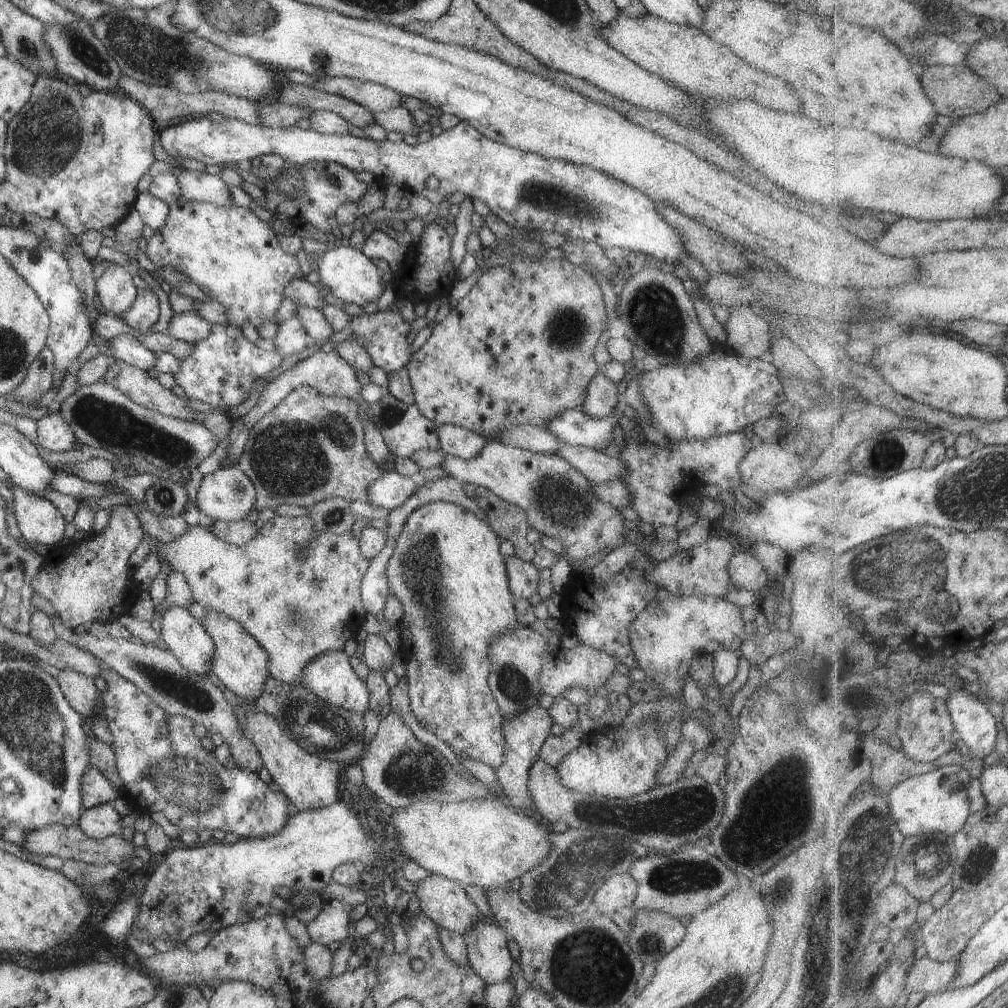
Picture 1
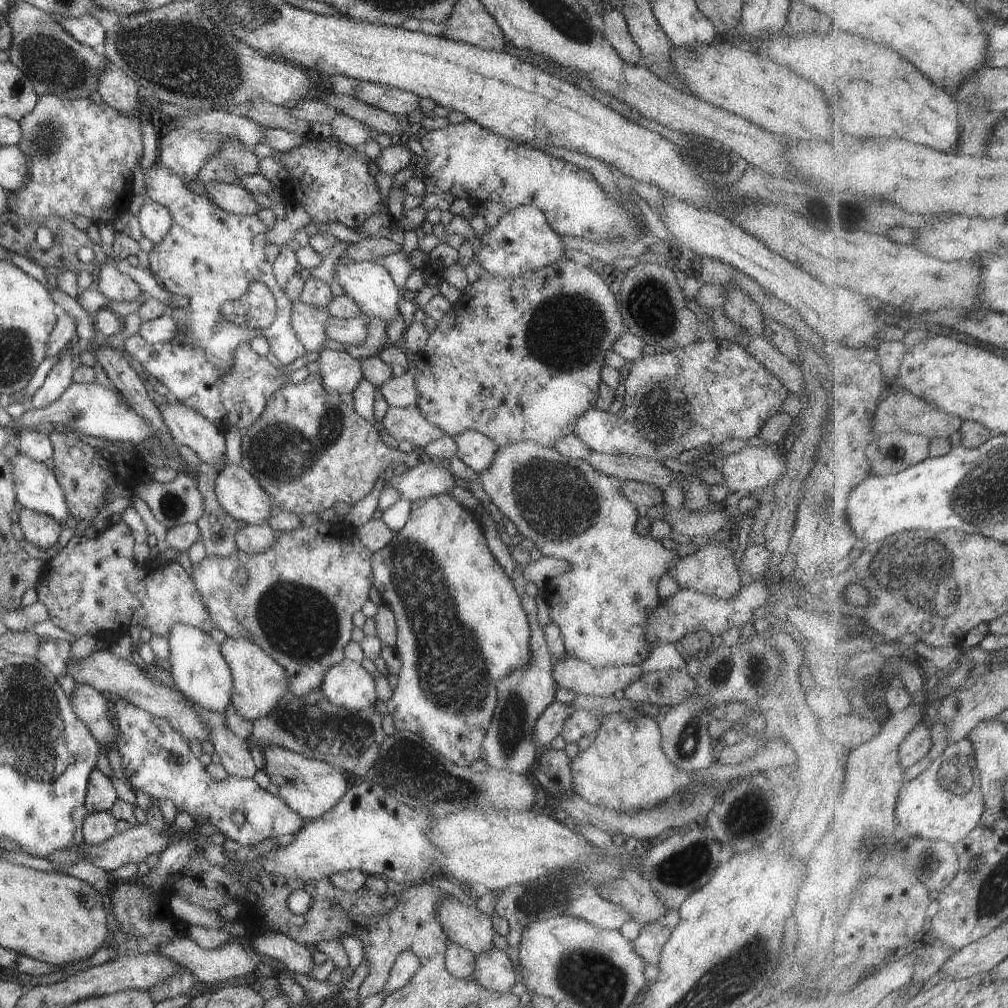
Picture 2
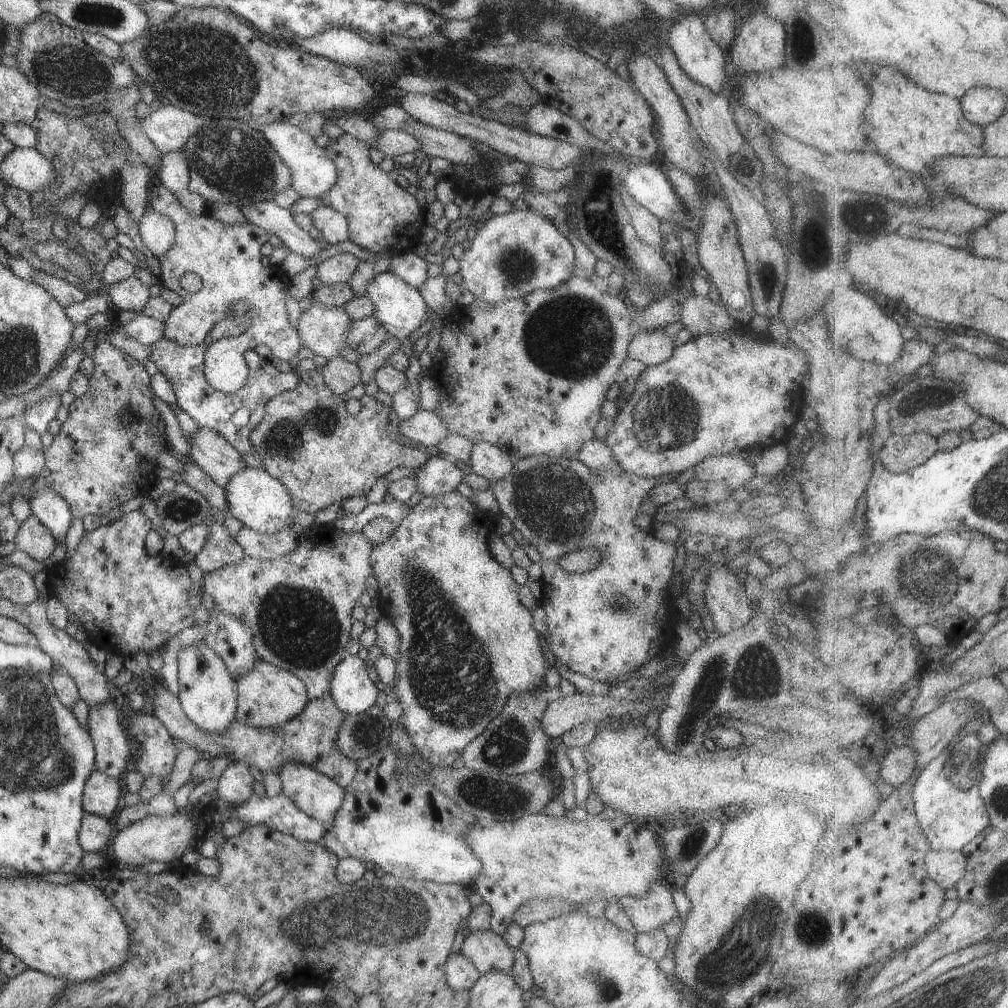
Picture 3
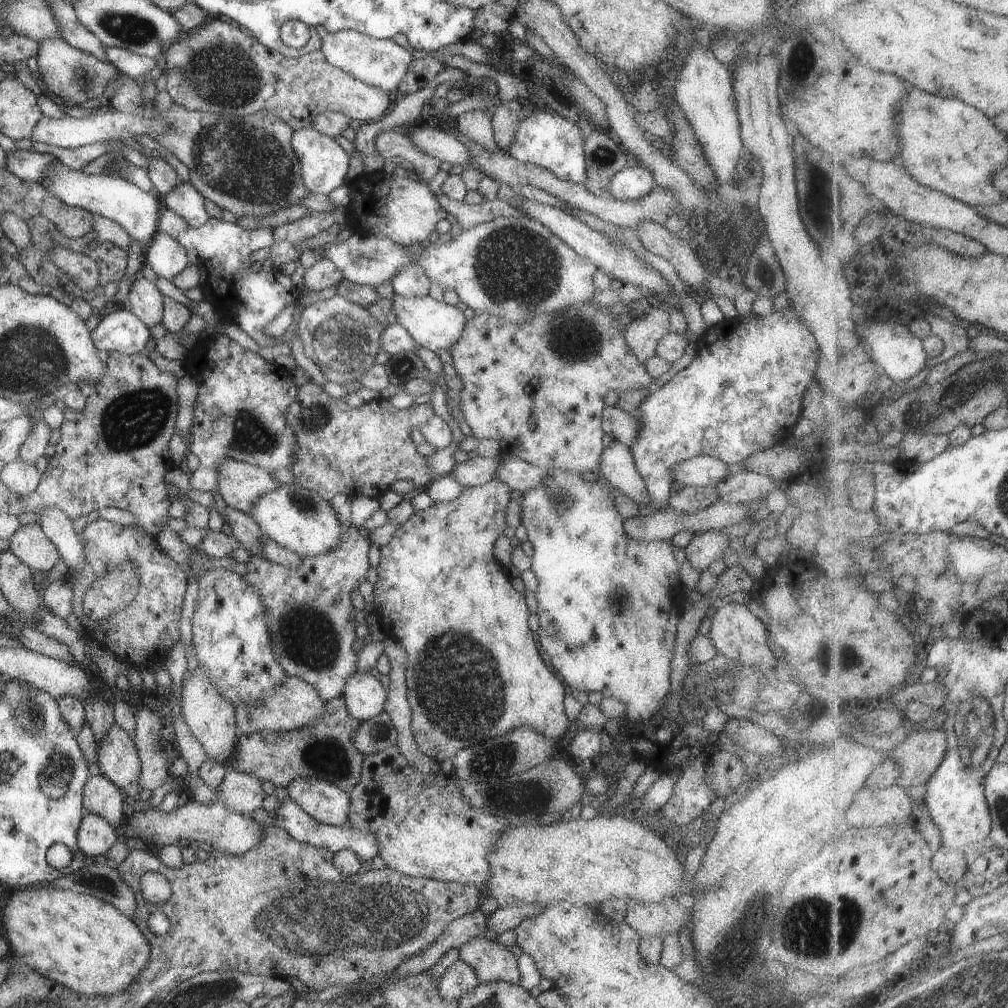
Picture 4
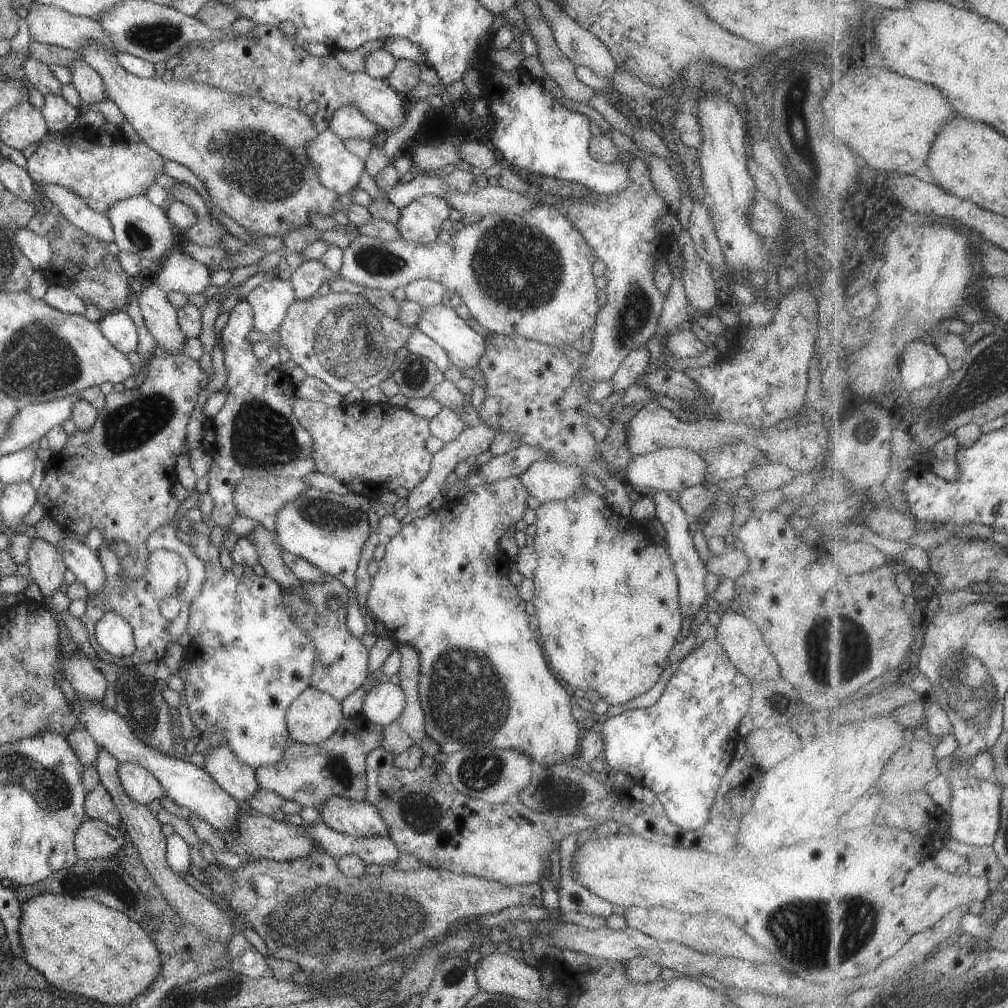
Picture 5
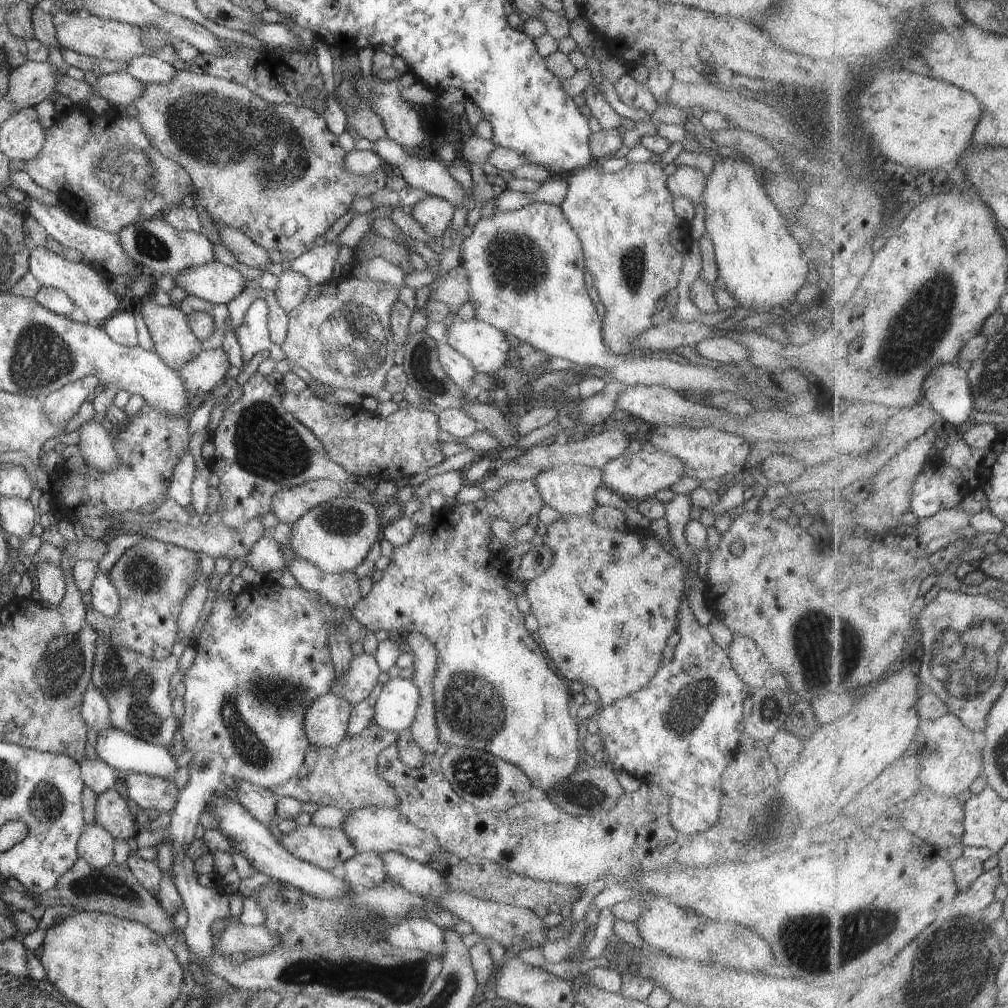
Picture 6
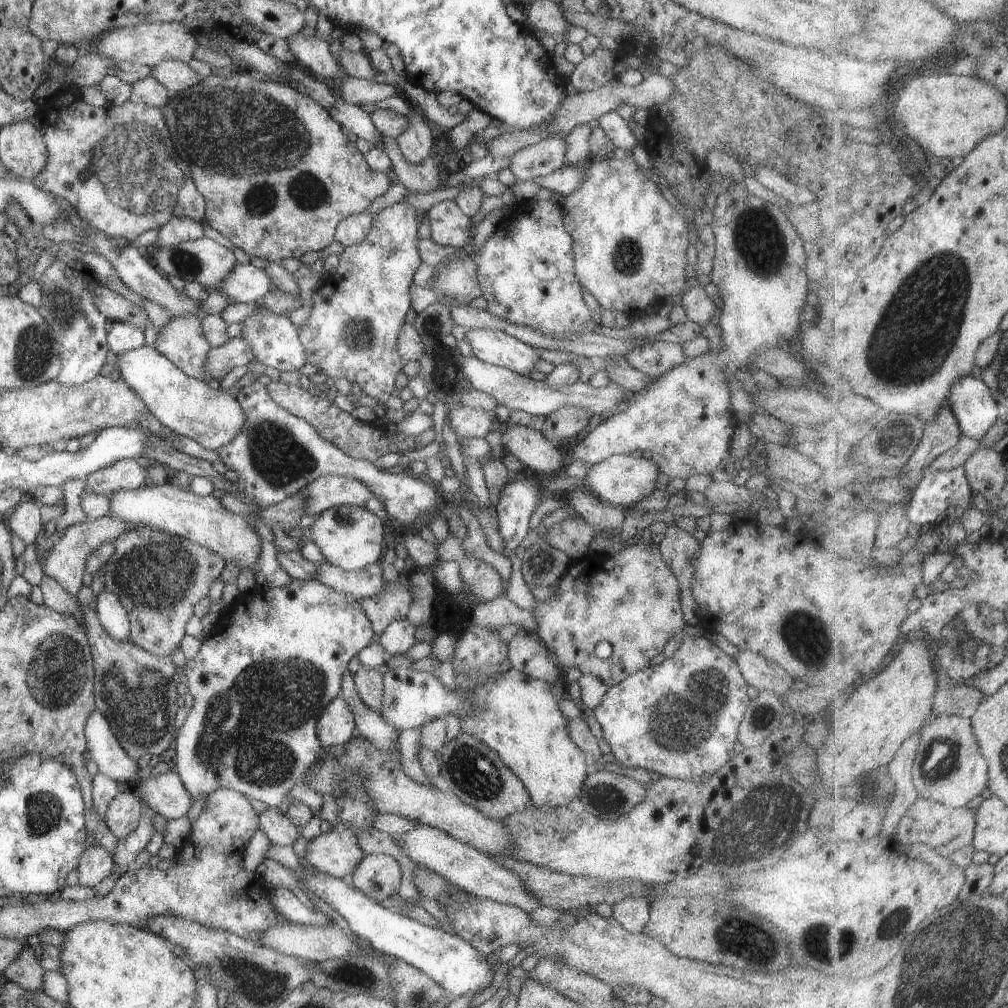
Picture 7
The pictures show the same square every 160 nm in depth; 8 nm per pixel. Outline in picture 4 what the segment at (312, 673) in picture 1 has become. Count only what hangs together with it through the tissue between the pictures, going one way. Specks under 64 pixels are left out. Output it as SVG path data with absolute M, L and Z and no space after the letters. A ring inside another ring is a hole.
M357 671L345 682L341 698L345 702L347 714L357 721L363 721L383 710L387 688L383 688L371 674Z

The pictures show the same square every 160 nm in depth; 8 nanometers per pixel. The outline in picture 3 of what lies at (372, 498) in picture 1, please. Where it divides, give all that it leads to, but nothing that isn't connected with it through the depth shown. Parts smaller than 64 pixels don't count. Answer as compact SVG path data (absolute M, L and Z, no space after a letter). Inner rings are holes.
M434 457L417 472L417 492L423 495L441 495L455 491L465 474L463 465L450 458Z

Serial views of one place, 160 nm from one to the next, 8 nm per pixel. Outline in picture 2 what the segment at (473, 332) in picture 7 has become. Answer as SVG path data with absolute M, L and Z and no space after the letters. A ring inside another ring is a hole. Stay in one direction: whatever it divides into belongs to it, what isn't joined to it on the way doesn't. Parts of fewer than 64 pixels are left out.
M370 261L344 262L336 264L334 274L336 275L336 282L345 291L345 295L351 298L359 306L359 310L366 318L379 318L385 323L399 315L397 302L403 296L404 290L397 288L395 282L391 281L389 272Z

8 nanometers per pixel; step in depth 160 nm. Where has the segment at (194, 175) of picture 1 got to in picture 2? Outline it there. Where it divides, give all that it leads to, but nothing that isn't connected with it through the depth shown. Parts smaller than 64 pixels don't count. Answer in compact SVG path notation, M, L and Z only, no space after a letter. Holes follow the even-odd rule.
M209 182L204 186L208 199L224 212L237 215L253 215L261 210L253 195L239 184Z

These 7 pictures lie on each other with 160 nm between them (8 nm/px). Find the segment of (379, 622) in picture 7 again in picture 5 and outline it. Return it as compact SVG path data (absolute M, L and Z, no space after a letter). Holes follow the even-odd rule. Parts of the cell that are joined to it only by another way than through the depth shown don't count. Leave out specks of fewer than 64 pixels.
M518 477L505 478L470 488L461 499L445 500L437 510L425 514L423 518L415 517L409 524L403 524L393 538L384 542L385 555L377 562L379 568L371 579L371 588L369 588L365 606L371 616L385 626L387 636L393 642L413 646L413 649L417 650L417 654L419 654L417 692L419 692L421 709L425 714L425 732L430 738L433 738L434 742L437 742L441 753L449 755L466 747L517 750L517 752L525 754L535 768L549 768L553 764L570 762L577 750L579 730L570 712L574 698L569 698L561 686L562 684L555 682L537 639L537 633L529 630L529 616L525 613L525 602L519 598L516 587L508 580L508 570L512 560L499 550L498 544L501 534L521 520L524 510L527 509L528 497L529 492L519 482Z

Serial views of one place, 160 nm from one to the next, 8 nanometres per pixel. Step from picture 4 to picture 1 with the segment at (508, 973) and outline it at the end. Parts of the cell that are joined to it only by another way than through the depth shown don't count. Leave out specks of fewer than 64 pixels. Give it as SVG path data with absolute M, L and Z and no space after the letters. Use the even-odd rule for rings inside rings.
M429 873L414 884L413 894L419 901L420 912L437 927L464 936L464 932L483 917L458 882Z

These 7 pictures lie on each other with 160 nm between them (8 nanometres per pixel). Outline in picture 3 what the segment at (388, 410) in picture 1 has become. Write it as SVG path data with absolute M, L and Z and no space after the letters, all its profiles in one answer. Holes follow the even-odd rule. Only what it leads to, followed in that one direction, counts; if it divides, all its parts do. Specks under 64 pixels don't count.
M420 409L409 420L399 422L394 429L405 434L409 440L417 442L421 449L437 446L437 442L441 442L449 434L443 420L439 420L437 416Z

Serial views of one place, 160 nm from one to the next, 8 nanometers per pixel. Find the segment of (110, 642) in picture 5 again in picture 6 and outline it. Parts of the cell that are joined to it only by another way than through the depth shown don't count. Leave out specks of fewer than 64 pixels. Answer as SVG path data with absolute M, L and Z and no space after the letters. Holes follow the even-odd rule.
M97 569L91 584L89 594L89 609L100 614L101 617L113 617L119 610L120 599L115 586L109 582L106 574Z

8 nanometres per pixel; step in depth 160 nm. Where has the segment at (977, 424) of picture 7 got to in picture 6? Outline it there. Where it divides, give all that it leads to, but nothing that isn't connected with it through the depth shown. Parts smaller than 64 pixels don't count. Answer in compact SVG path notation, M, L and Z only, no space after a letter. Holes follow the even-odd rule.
M955 362L938 365L928 375L927 381L924 382L924 396L925 402L936 411L940 421L955 428L968 422L971 412L976 410L967 372Z

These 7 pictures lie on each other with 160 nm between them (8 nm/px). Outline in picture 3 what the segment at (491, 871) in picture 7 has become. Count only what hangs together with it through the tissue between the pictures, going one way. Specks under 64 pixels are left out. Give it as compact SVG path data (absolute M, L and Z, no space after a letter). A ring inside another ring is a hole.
M283 764L279 768L282 790L280 795L287 798L309 818L328 825L333 822L341 802L344 789L333 780L311 770L305 764Z

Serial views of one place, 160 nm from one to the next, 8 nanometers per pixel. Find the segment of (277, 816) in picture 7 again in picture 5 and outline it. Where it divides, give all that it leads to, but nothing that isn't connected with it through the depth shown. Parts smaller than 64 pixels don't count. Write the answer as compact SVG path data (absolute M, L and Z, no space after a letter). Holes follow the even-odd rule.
M221 744L209 748L203 756L203 769L228 796L240 804L247 804L259 790L254 770L237 762L229 746Z

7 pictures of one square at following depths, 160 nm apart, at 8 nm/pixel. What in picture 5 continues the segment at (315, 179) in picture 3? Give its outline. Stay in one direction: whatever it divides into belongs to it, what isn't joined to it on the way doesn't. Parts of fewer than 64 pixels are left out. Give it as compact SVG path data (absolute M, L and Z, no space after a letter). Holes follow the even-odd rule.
M329 126L305 148L321 186L337 192L337 195L343 195L356 186L364 170L364 162L345 149Z

